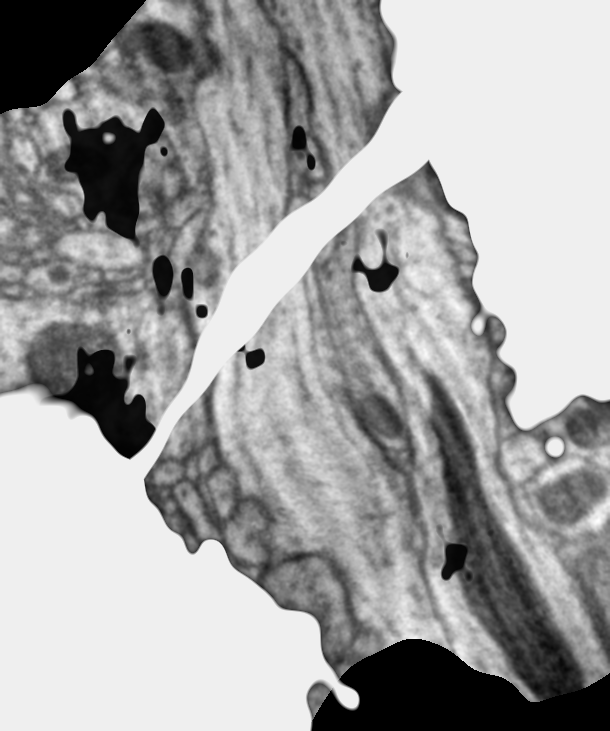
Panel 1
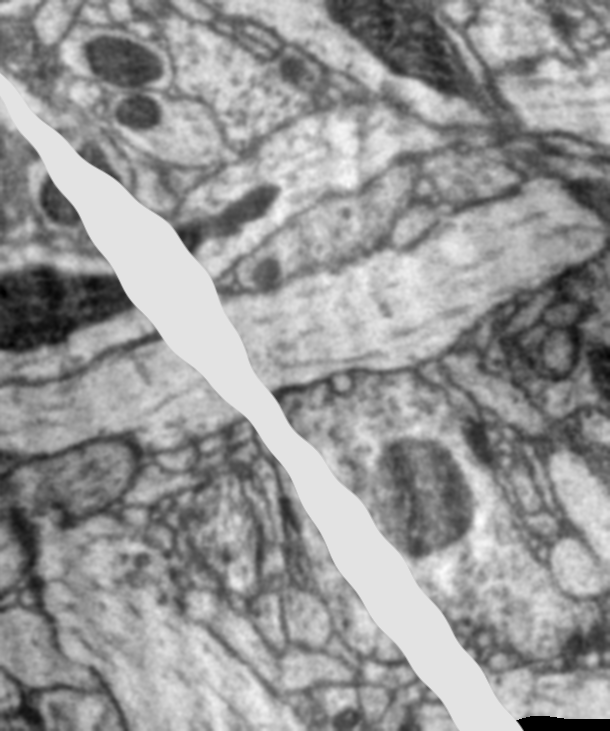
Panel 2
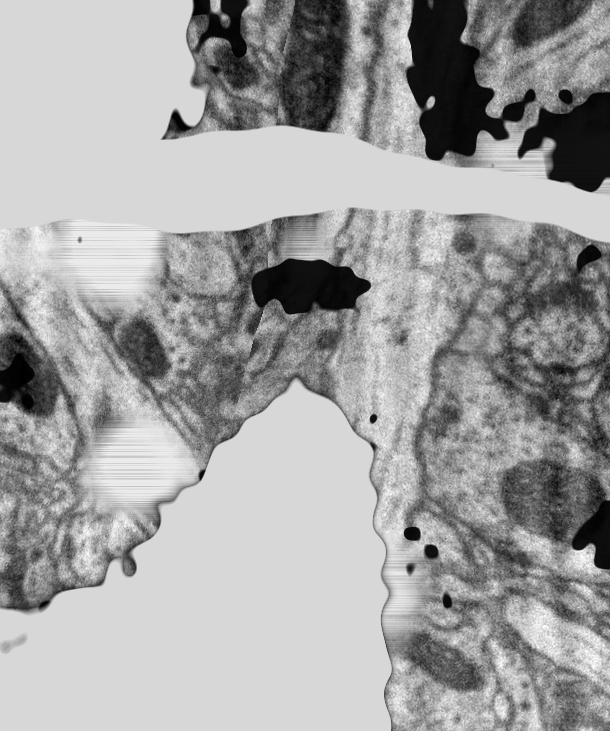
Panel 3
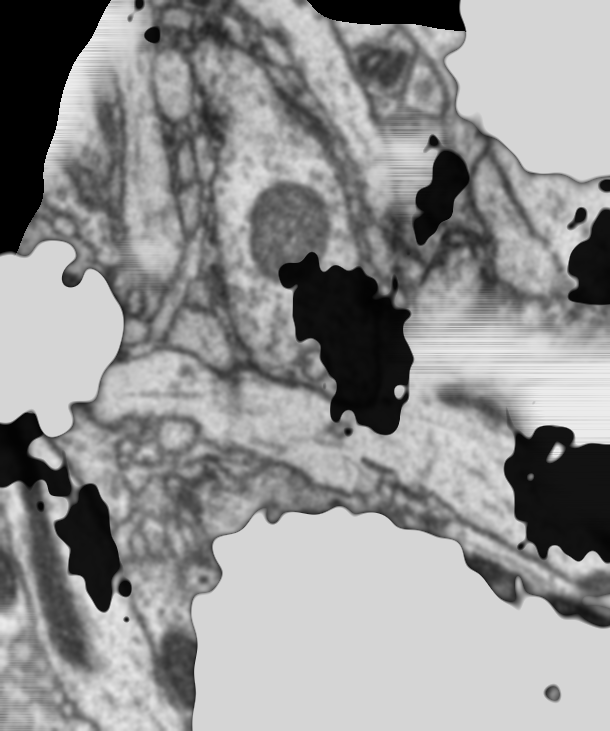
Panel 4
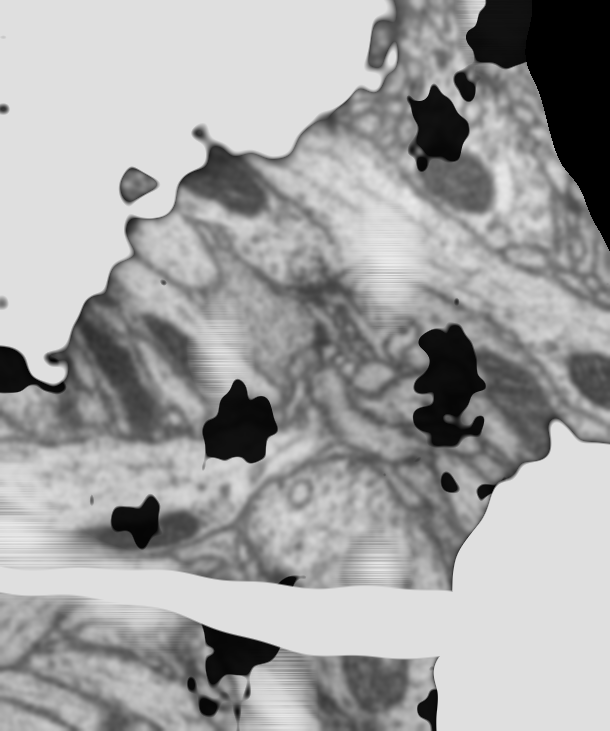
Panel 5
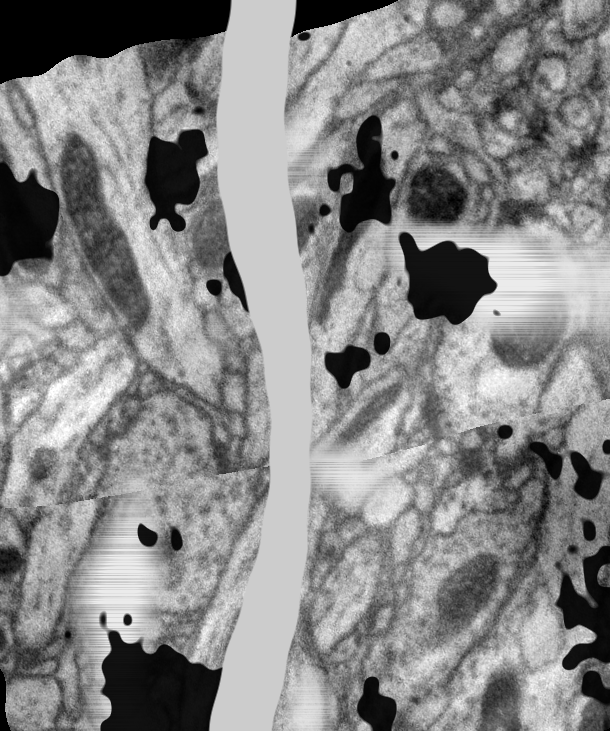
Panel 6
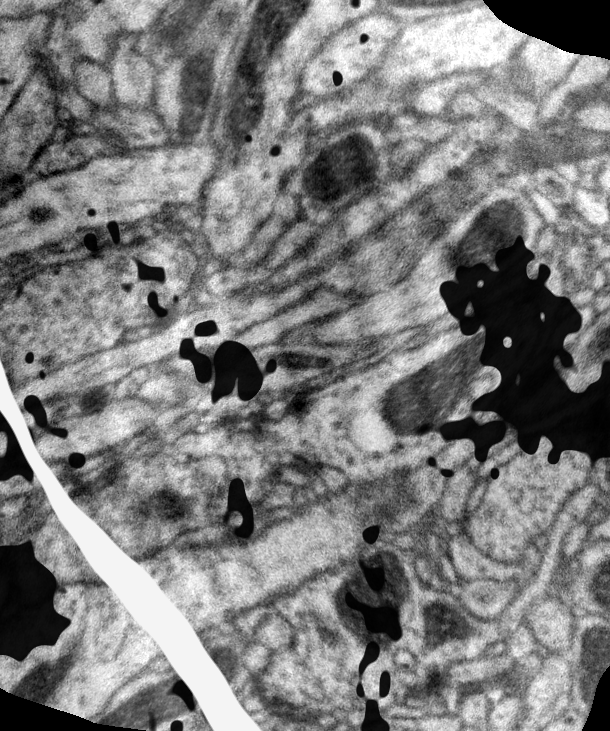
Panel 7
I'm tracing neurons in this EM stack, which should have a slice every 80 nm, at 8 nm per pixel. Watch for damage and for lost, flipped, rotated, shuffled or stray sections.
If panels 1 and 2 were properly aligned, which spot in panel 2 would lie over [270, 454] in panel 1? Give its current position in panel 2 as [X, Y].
[253, 354]

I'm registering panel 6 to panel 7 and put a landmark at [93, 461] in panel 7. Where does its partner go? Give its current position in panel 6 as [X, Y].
[382, 595]

